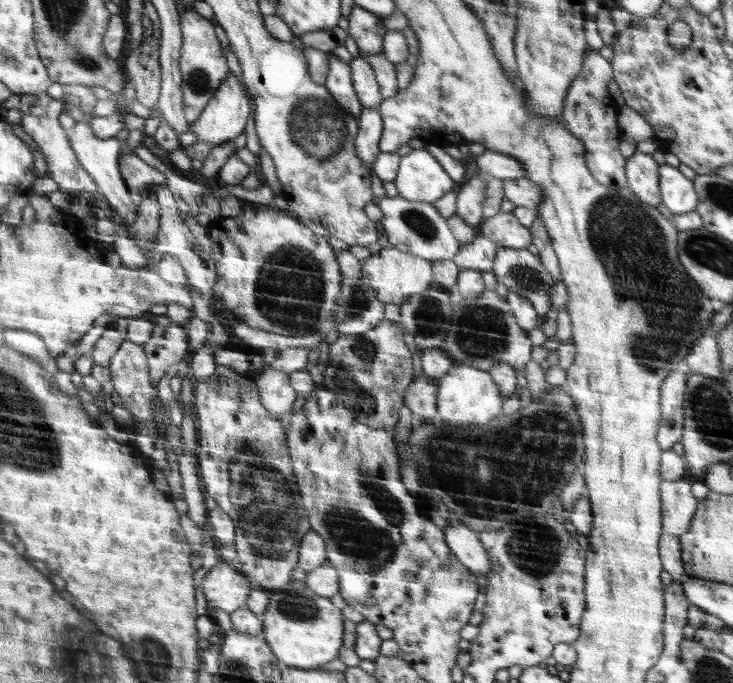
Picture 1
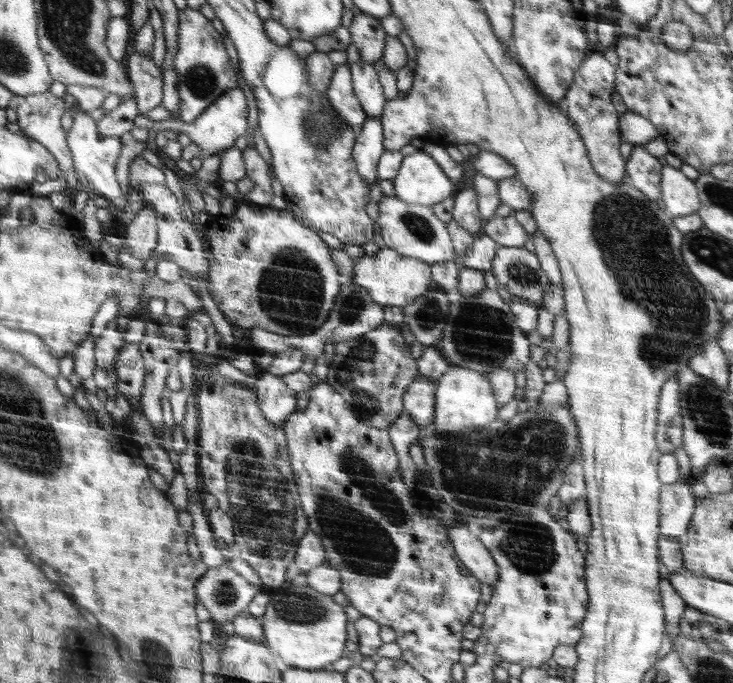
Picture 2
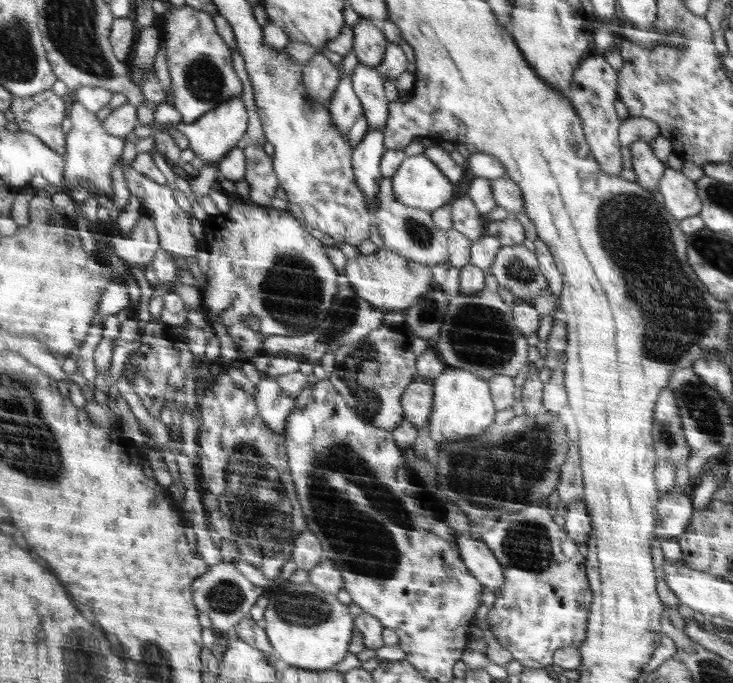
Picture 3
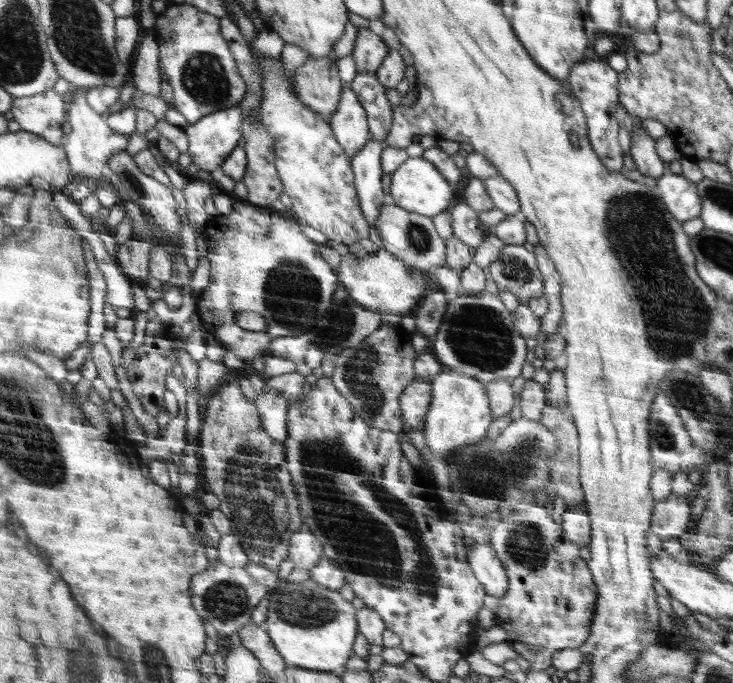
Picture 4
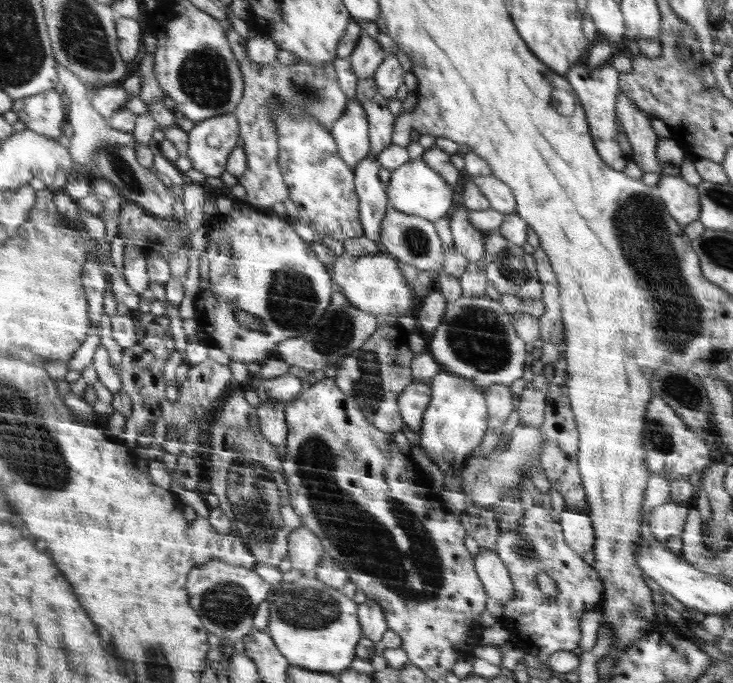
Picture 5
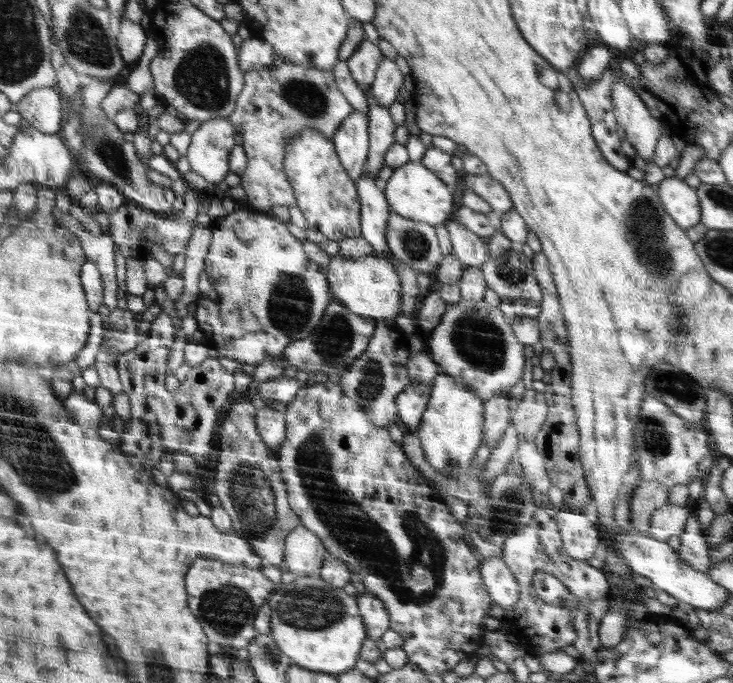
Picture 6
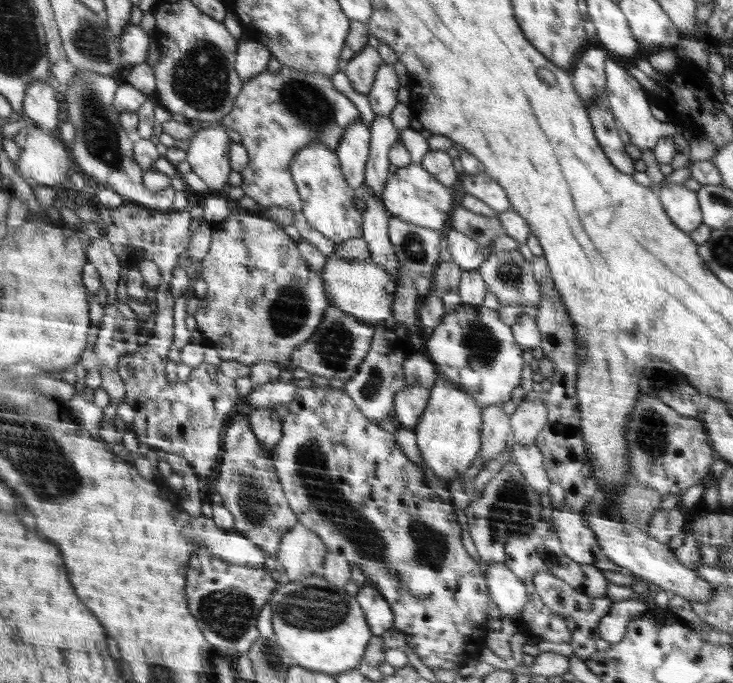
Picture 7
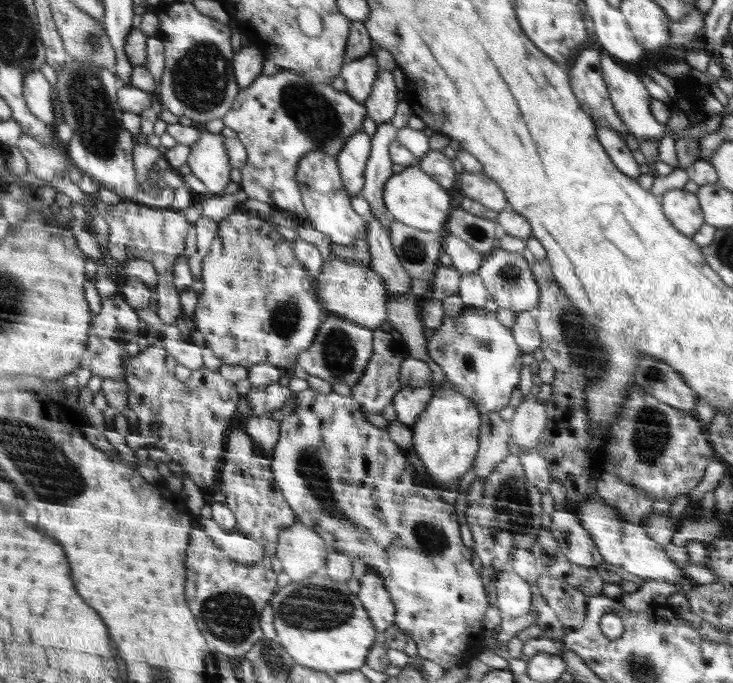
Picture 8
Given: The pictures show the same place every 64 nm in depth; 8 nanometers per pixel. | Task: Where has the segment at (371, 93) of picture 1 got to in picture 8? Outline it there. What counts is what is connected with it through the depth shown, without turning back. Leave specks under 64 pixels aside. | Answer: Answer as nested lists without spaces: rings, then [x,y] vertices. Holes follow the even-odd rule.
[[[390,122],[377,124],[376,132],[371,138],[371,151],[365,168],[365,181],[362,189],[362,198],[368,204],[367,211],[371,211],[379,221],[386,227],[386,232],[390,232],[389,226],[395,218],[386,208],[383,199],[383,188],[386,181],[394,174],[389,153],[389,146],[396,140],[397,129]]]

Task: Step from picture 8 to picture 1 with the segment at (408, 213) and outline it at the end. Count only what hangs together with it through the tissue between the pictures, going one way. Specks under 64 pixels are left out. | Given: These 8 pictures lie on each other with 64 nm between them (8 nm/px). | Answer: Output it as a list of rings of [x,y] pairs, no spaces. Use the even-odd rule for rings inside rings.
[[[415,145],[410,153],[401,156],[393,182],[401,197],[427,203],[436,202],[454,188],[444,165],[422,145]]]

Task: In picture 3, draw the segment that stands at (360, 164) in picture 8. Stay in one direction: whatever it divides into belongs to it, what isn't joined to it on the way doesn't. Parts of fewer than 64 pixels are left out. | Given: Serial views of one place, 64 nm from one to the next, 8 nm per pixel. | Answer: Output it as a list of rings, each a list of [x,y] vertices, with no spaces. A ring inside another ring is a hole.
[[[343,72],[328,108],[341,135],[353,148],[357,147],[369,126],[360,100],[353,92],[351,77],[343,75]]]

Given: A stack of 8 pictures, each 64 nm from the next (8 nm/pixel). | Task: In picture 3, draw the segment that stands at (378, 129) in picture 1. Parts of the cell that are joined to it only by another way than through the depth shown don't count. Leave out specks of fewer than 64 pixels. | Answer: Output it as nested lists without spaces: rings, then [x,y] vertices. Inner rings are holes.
[[[369,128],[362,142],[353,148],[353,171],[369,203],[374,202],[379,192],[380,180],[383,178],[381,158],[385,149],[383,132],[373,128]]]

